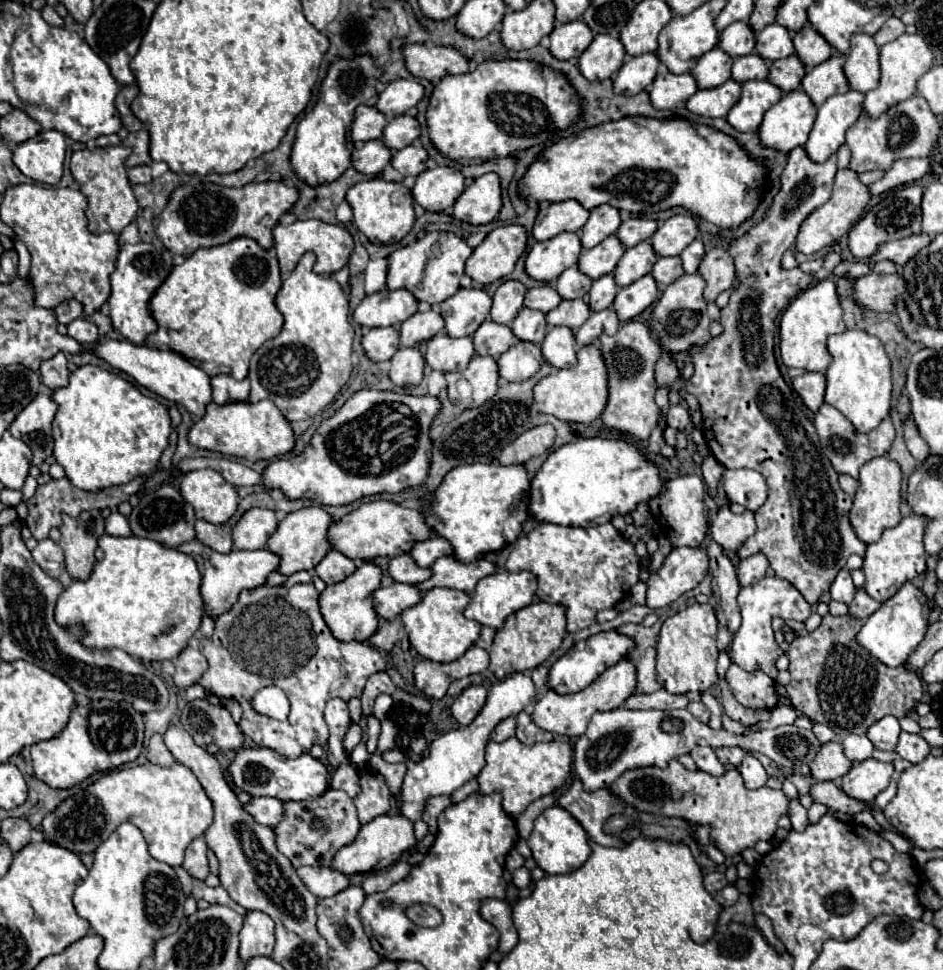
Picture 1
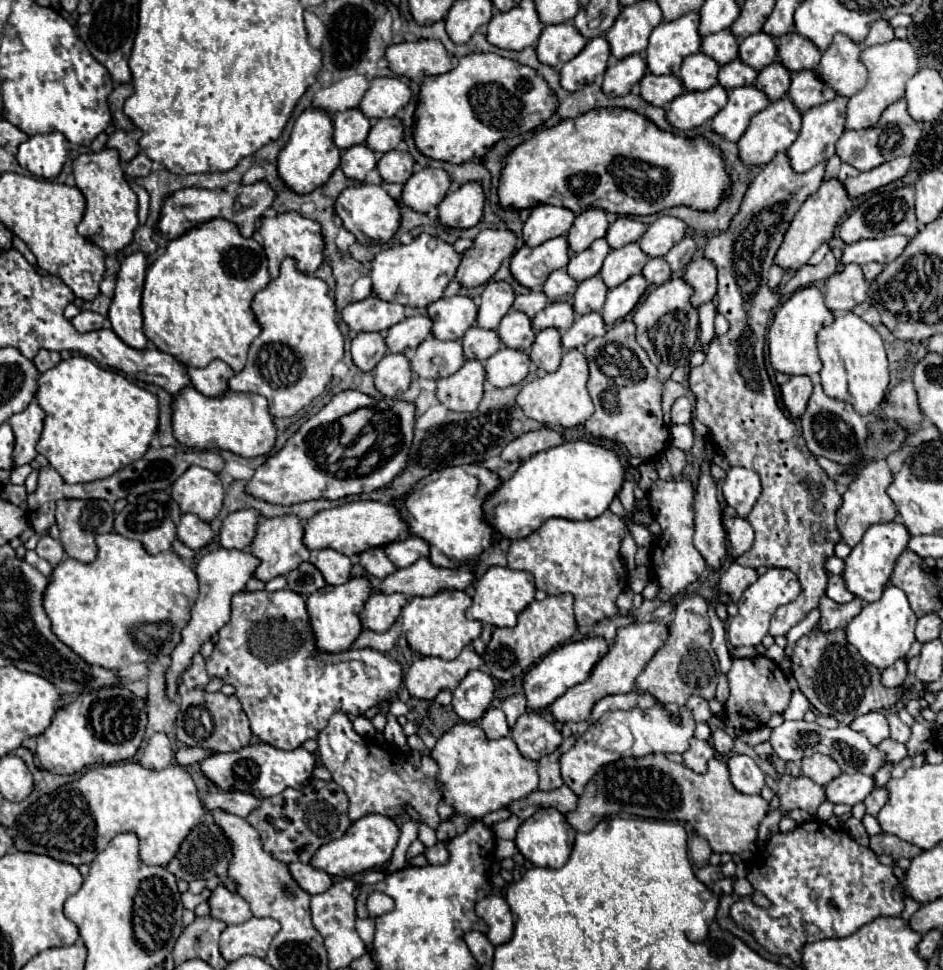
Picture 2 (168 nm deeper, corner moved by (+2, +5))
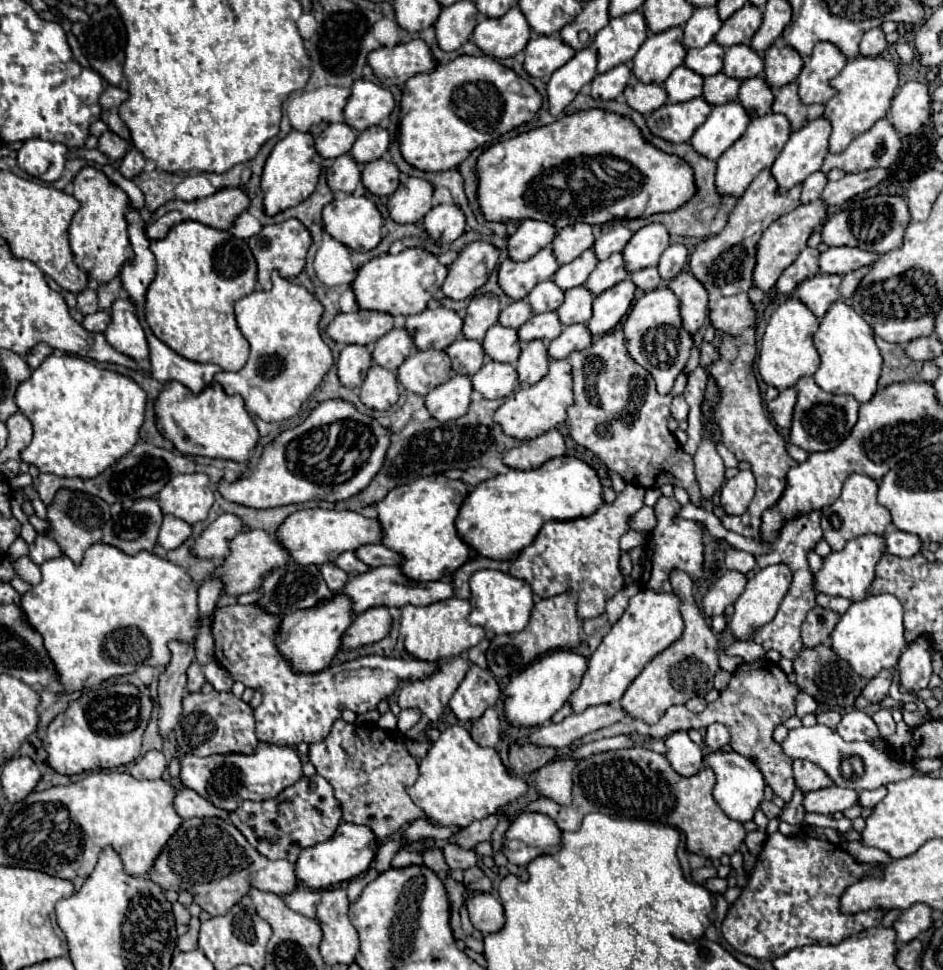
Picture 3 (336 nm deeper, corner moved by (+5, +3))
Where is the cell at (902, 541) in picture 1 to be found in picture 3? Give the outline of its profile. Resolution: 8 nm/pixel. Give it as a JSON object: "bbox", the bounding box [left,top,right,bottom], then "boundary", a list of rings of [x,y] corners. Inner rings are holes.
{"bbox":[814,534,886,602],"boundary":[[[862,534],[846,544],[844,550],[832,552],[824,558],[822,570],[814,576],[816,592],[824,592],[830,596],[842,596],[850,602],[864,600],[868,596],[868,588],[876,578],[876,564],[886,552],[886,540],[880,534]]]}

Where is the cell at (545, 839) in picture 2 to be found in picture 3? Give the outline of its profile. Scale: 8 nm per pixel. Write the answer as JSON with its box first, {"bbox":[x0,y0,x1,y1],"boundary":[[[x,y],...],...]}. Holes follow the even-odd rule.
{"bbox":[502,812,562,866],"boundary":[[[540,812],[520,814],[504,834],[502,852],[512,864],[526,866],[544,854],[558,854],[562,848],[562,830]]]}

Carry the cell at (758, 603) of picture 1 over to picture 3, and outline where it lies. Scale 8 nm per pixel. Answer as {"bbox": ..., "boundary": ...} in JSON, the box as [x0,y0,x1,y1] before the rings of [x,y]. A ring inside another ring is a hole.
{"bbox":[730,564,792,642],"boundary":[[[774,564],[774,566],[768,566],[768,568],[762,568],[752,580],[748,580],[746,584],[746,590],[742,592],[742,596],[736,600],[734,608],[736,612],[732,614],[730,618],[730,630],[732,630],[732,636],[738,640],[738,642],[752,642],[754,634],[758,632],[758,628],[762,628],[764,624],[772,622],[782,598],[786,596],[788,588],[792,584],[792,572],[788,570],[788,566],[784,564]]]}

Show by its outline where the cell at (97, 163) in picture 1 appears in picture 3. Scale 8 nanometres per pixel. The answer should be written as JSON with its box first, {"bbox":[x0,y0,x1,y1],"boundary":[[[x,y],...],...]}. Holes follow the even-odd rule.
{"bbox":[70,166,130,284],"boundary":[[[84,166],[76,178],[74,178],[74,198],[80,202],[80,210],[74,214],[72,224],[70,224],[70,248],[74,252],[74,262],[78,264],[78,268],[82,268],[90,278],[96,278],[100,284],[112,280],[124,266],[126,260],[130,260],[130,240],[128,240],[128,220],[126,220],[126,212],[130,210],[130,198],[128,194],[112,184],[112,180],[96,166]]]}

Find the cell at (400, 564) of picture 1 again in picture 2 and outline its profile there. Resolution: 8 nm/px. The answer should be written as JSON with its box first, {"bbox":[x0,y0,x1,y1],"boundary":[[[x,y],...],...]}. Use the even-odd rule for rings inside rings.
{"bbox":[359,548,395,578],"boundary":[[[369,548],[365,552],[359,554],[359,564],[377,578],[385,578],[389,576],[389,572],[395,572],[395,564],[385,556],[385,552],[381,548]]]}

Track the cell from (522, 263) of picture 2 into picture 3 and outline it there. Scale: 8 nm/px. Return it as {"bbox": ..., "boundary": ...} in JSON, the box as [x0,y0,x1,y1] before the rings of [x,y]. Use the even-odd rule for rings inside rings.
{"bbox":[498,246,560,300],"boundary":[[[546,246],[526,262],[516,262],[512,258],[506,258],[500,264],[498,282],[512,300],[522,300],[530,294],[530,290],[538,282],[552,278],[558,268],[560,268],[560,264],[556,260],[552,248]]]}

